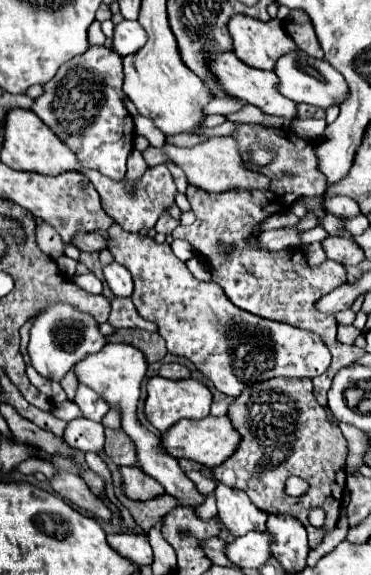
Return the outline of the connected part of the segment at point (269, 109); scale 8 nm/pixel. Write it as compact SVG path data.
M224 53L224 55L216 55L210 61L210 69L214 71L214 75L218 77L218 81L224 85L224 89L246 101L256 105L258 109L262 109L262 113L266 115L278 115L278 117L286 117L286 119L296 119L298 111L296 111L296 103L286 99L280 91L278 91L278 77L272 71L262 71L262 69L254 69L248 67L246 63L242 63L234 53Z

